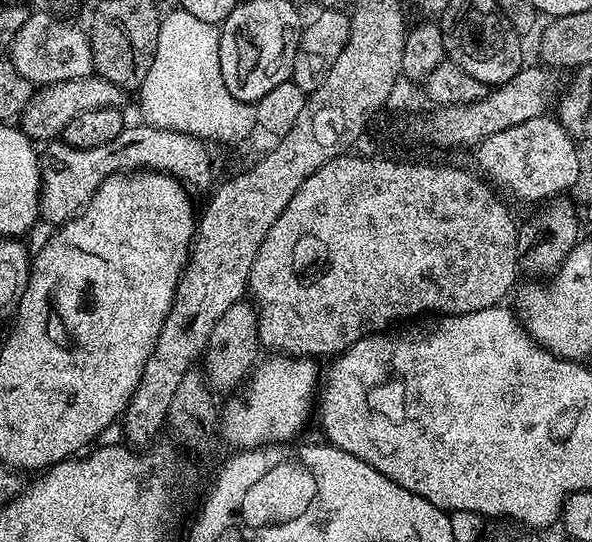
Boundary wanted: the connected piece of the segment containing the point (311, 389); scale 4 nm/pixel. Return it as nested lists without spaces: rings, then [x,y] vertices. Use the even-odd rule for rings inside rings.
[[[272,354],[269,357],[269,360],[261,359],[253,367],[243,385],[244,392],[229,395],[225,399],[229,400],[222,404],[224,436],[236,448],[280,444],[283,440],[295,441],[296,432],[303,430],[311,412],[313,415],[314,397],[318,392],[317,361],[287,354]]]

